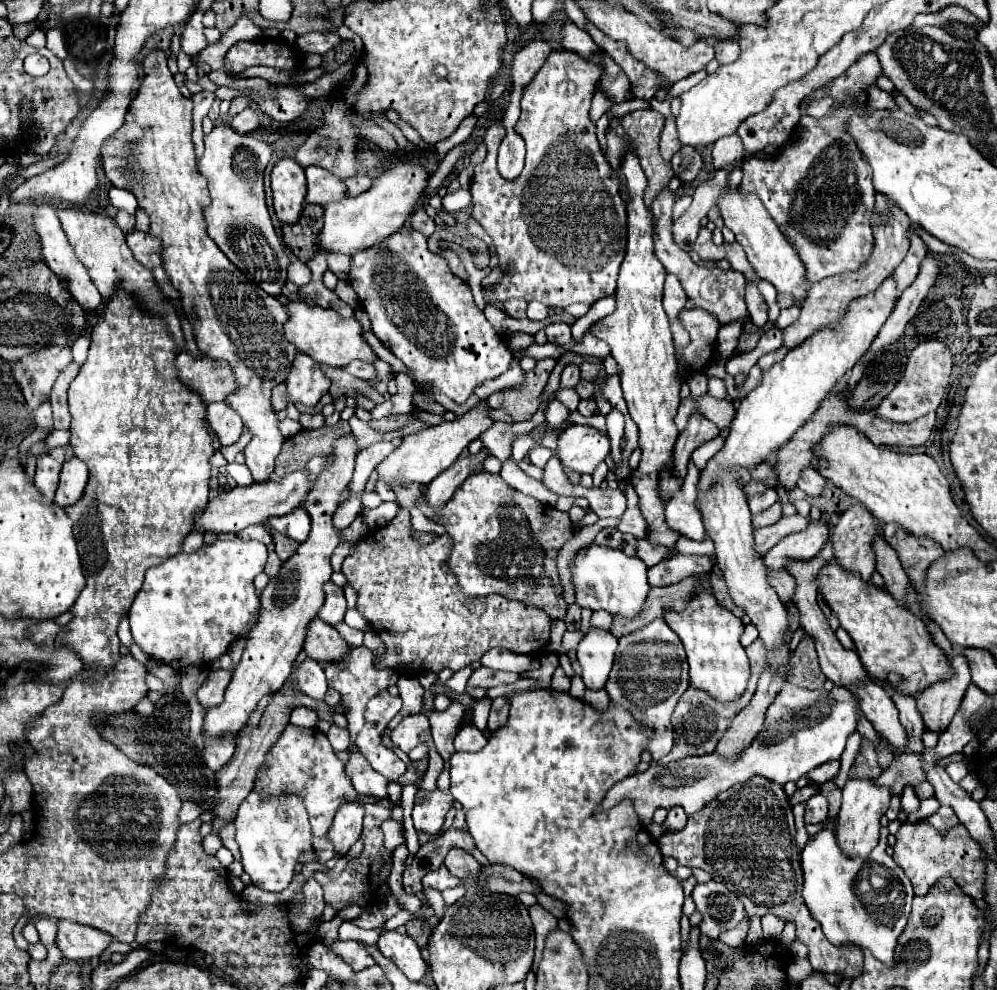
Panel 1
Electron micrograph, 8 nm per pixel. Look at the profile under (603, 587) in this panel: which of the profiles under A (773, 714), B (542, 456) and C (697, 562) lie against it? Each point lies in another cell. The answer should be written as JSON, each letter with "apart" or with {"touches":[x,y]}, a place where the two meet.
{"A":"apart","B":"apart","C":{"touches":[647,578]}}

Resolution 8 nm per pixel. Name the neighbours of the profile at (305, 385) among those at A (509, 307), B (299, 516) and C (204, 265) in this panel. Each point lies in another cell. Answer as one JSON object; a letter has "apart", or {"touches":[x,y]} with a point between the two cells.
{"A":"apart","B":"apart","C":{"touches":[290,367]}}

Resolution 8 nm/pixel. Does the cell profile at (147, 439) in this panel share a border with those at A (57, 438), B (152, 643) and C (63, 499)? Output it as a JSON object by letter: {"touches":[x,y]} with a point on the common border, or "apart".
{"A":{"touches":[70,435]},"B":{"touches":[144,575]},"C":{"touches":[86,483]}}

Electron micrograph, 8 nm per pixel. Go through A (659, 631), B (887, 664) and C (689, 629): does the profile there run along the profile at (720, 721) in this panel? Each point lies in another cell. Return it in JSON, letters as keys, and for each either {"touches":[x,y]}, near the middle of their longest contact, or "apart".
{"A":{"touches":[672,725]},"B":"apart","C":{"touches":[719,700]}}

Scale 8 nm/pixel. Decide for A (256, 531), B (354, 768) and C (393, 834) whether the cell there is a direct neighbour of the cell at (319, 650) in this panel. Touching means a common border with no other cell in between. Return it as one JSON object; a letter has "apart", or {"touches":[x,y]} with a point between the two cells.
{"A":"apart","B":"apart","C":"apart"}

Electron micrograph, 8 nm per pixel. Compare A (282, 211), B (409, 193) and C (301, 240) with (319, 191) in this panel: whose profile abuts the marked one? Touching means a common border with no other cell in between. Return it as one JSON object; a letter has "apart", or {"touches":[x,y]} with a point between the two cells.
{"A":{"touches":[305,185]},"B":{"touches":[335,200]},"C":{"touches":[314,204]}}

